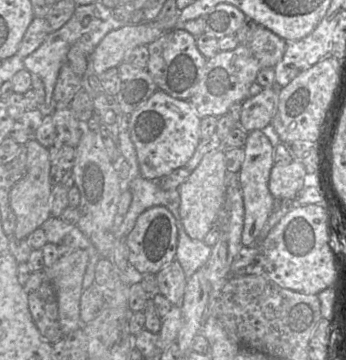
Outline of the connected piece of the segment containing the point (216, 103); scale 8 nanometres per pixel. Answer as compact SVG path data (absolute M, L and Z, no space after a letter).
M260 27L252 38L239 44L233 50L219 51L206 61L203 75L196 86L196 95L189 99L196 113L205 116L222 117L237 103L243 103L250 97L250 87L257 74L264 68L273 68L283 57L287 41L265 27Z

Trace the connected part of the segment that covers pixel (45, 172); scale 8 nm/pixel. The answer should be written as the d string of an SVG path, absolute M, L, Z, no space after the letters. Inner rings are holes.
M30 139L23 145L26 154L26 169L22 178L10 191L10 205L15 215L16 226L14 235L20 239L26 239L34 230L41 228L43 223L51 217L51 161L49 149Z

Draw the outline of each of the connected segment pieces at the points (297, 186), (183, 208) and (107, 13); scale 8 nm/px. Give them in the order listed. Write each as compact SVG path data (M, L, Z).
M293 161L288 165L275 164L269 178L269 190L277 201L294 201L304 187L307 171L299 161Z
M213 150L202 159L189 178L179 186L180 217L190 238L203 240L213 227L219 211L225 204L227 174L225 150Z
M100 1L87 5L76 5L74 14L70 20L59 30L50 33L42 44L30 55L23 59L24 69L31 74L36 74L42 81L44 86L44 99L42 105L48 107L54 106L53 91L60 72L61 67L67 59L67 54L72 45L82 49L86 57L99 44L103 37L112 30L129 25L129 17L127 13L134 11L135 2L128 2L112 11L113 8L106 7Z

